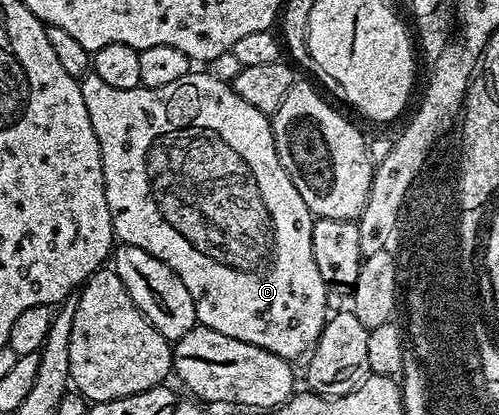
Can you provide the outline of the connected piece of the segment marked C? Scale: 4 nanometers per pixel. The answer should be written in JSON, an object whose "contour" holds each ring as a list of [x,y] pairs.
{"contour":[[[91,72],[81,79],[80,85],[84,104],[88,108],[88,120],[92,120],[92,128],[100,144],[108,212],[112,216],[115,239],[128,246],[144,248],[144,252],[152,252],[152,256],[171,266],[180,276],[180,280],[184,280],[184,288],[188,288],[196,304],[196,316],[201,325],[216,332],[224,332],[224,336],[256,344],[287,360],[295,360],[294,358],[300,357],[301,354],[302,357],[309,355],[318,342],[320,332],[326,326],[328,283],[320,274],[320,268],[316,266],[316,256],[313,255],[312,228],[316,221],[315,215],[310,213],[308,204],[304,204],[300,192],[296,192],[296,184],[292,184],[284,164],[280,164],[280,156],[274,143],[274,127],[267,114],[241,98],[227,79],[225,82],[214,74],[191,72],[180,76],[180,80],[172,84],[164,84],[164,88],[149,90],[147,86],[141,85],[129,90],[112,88],[112,84],[107,84],[100,80],[100,76]]]}

